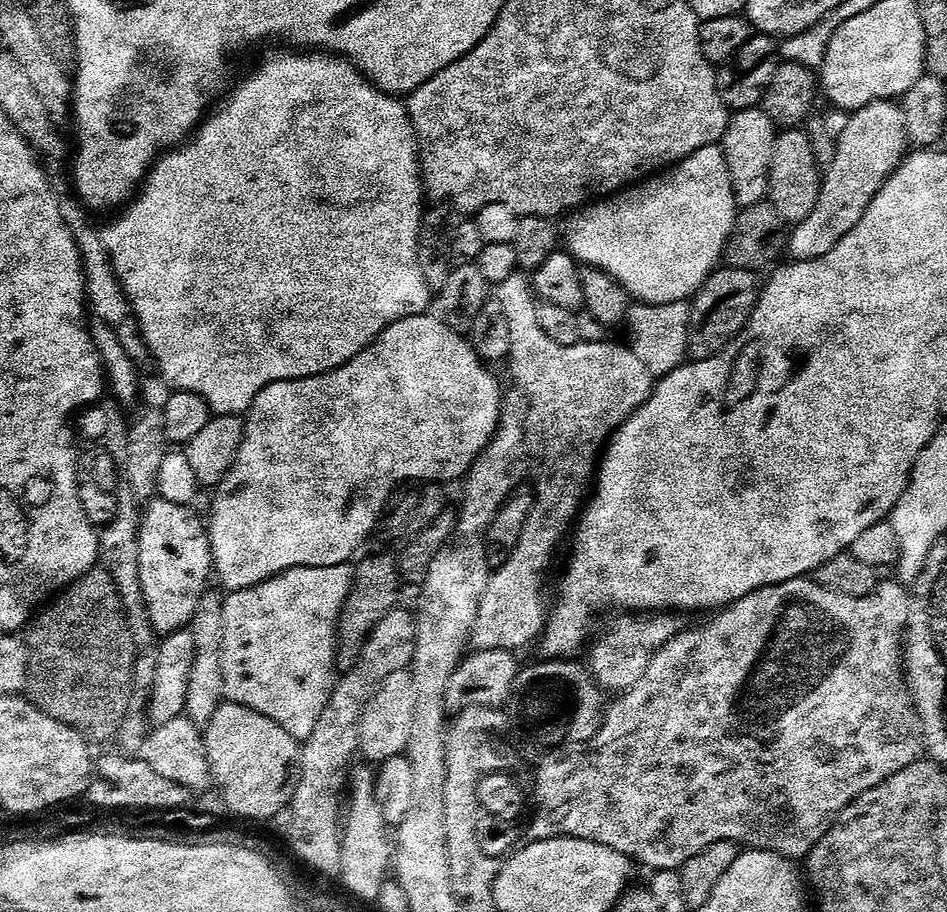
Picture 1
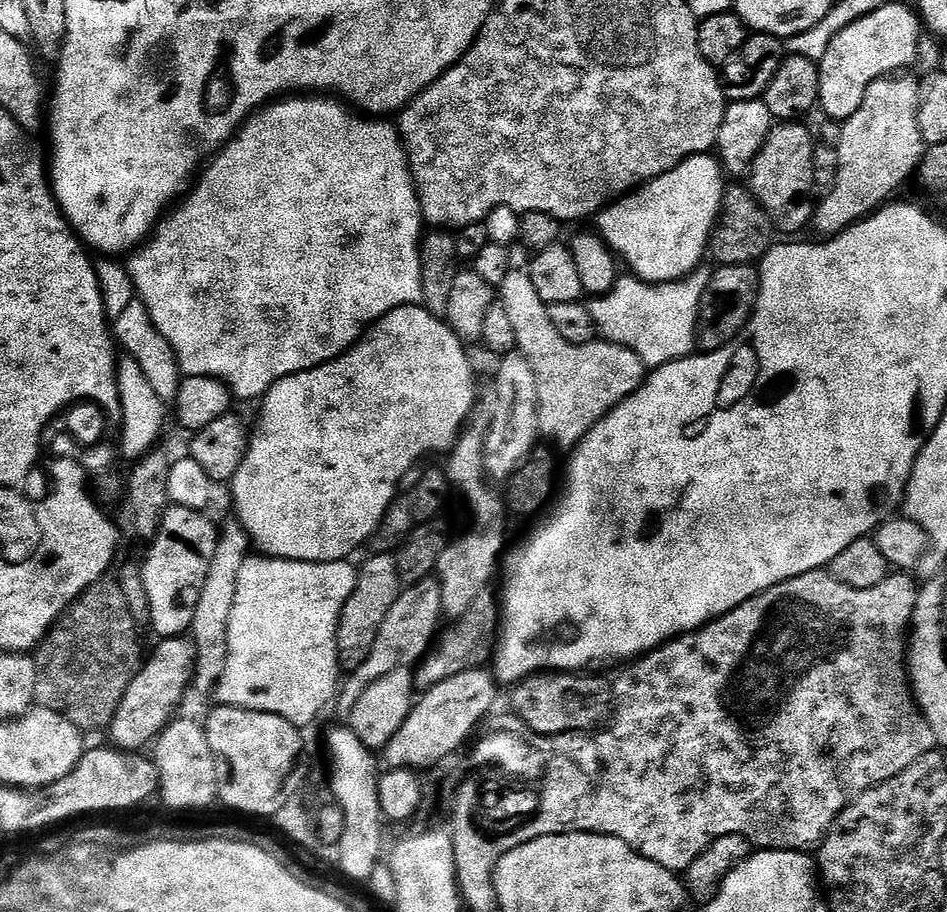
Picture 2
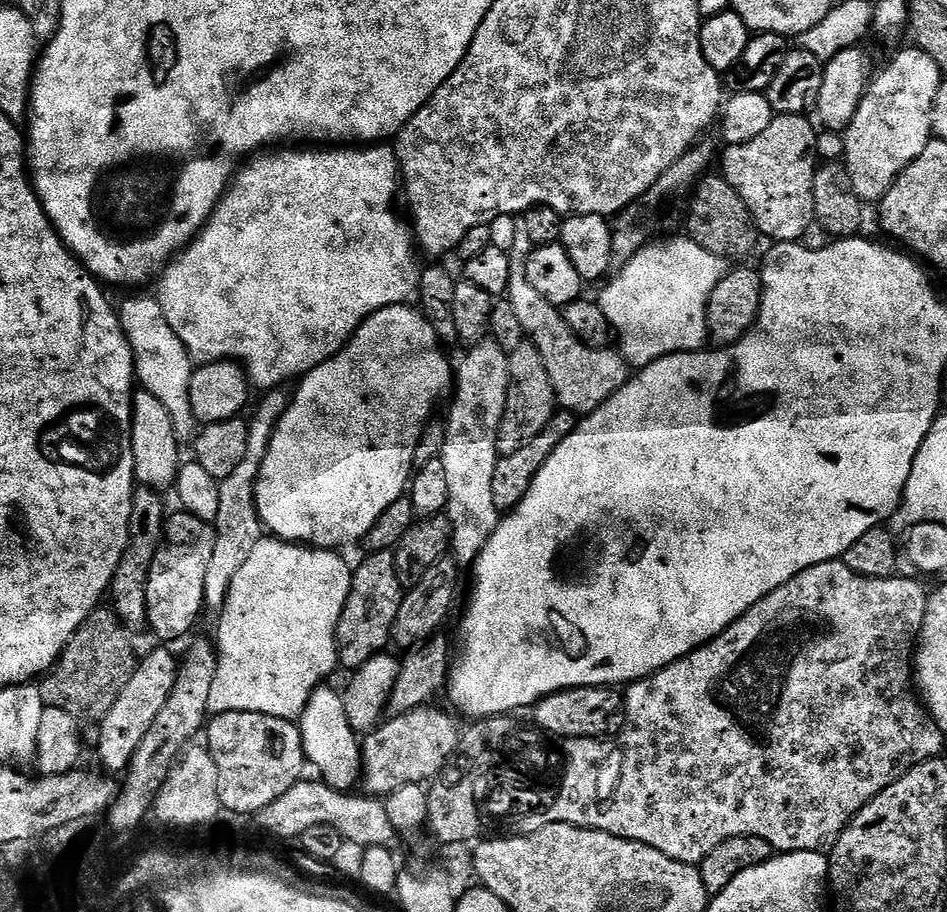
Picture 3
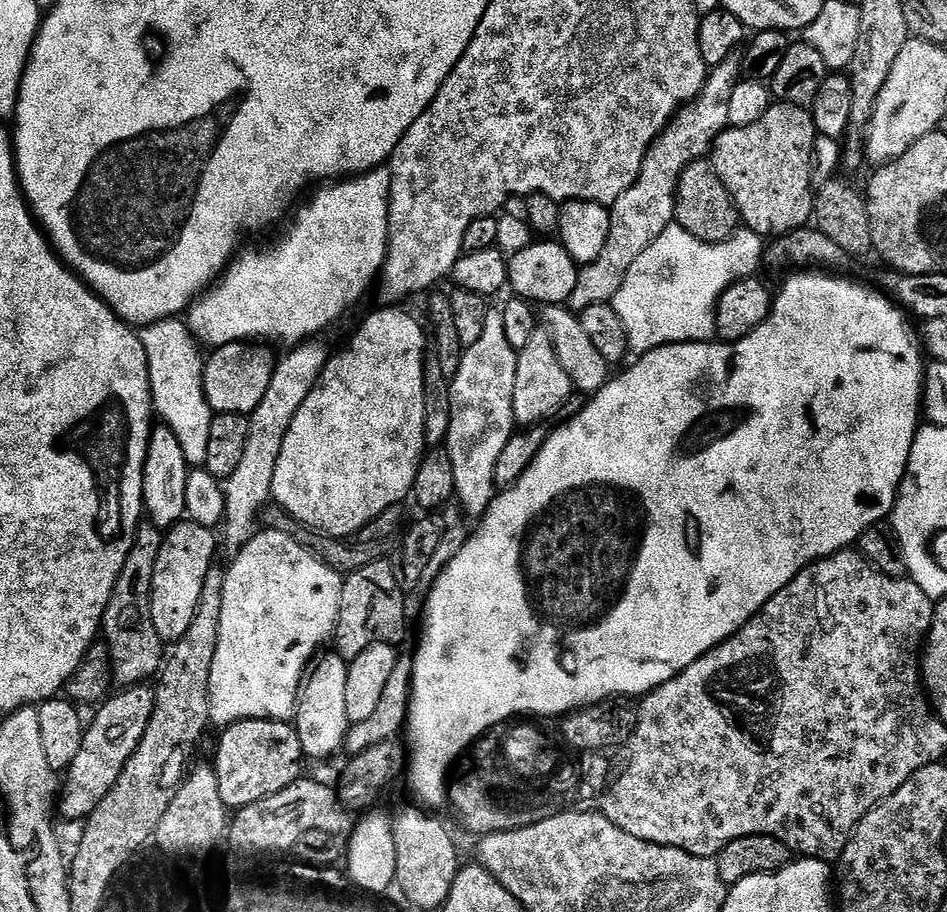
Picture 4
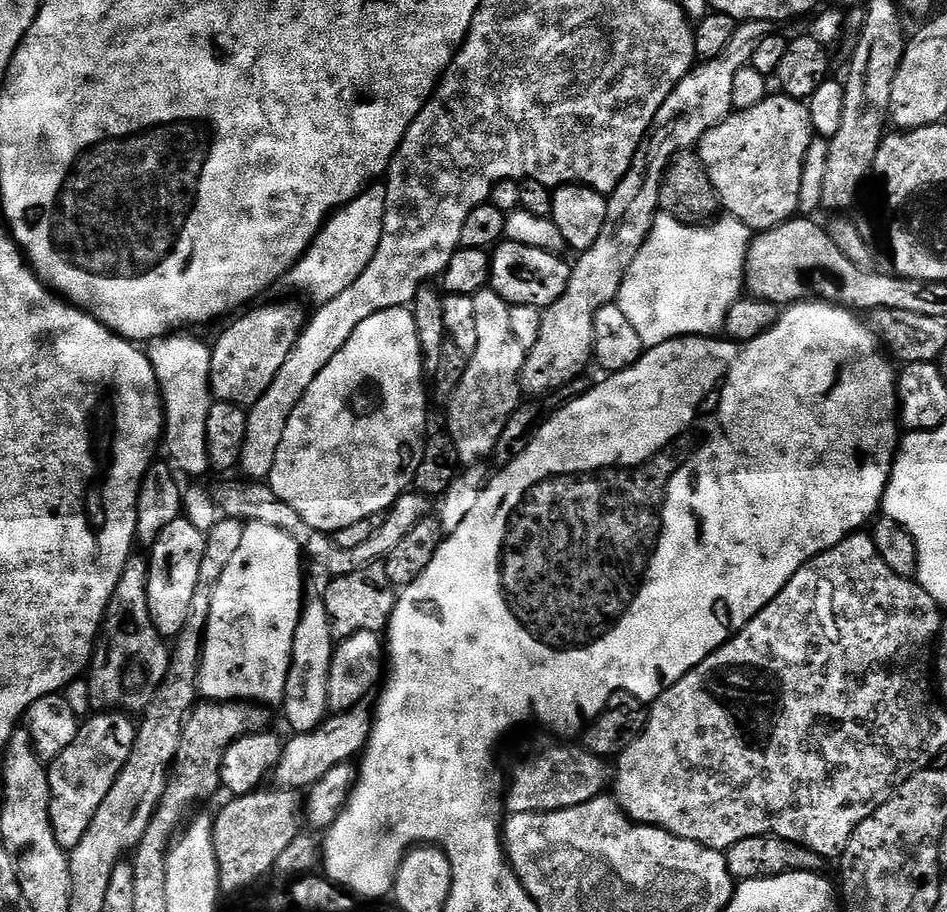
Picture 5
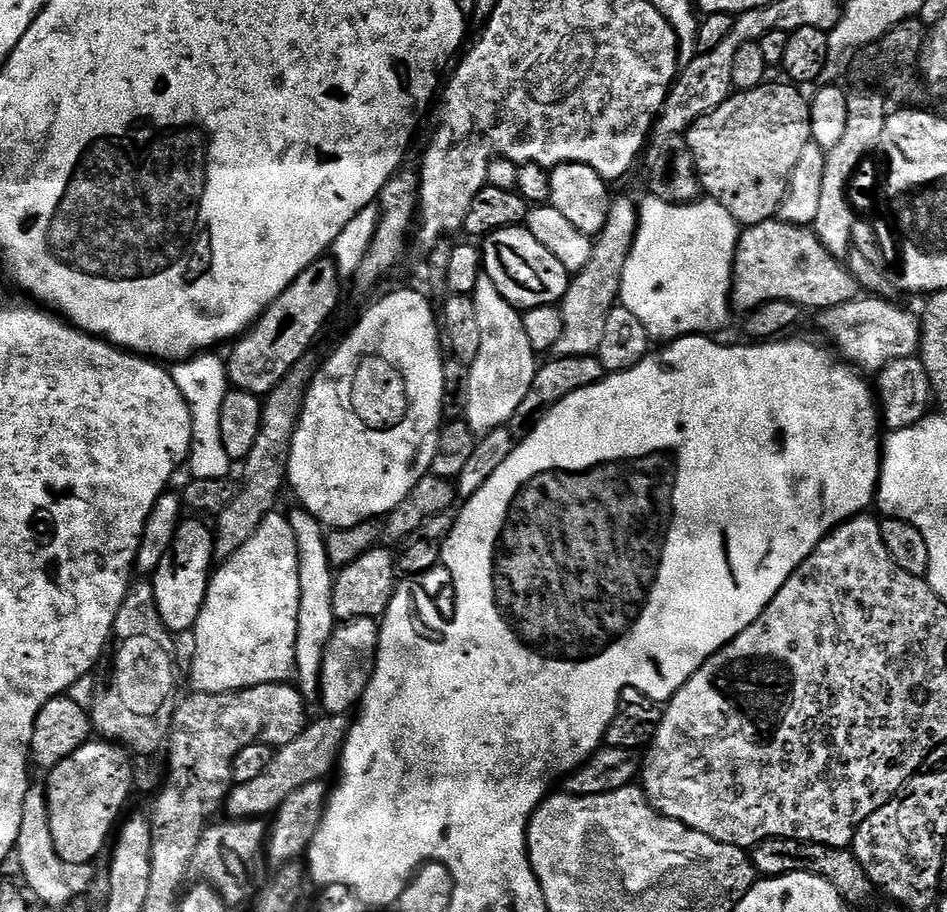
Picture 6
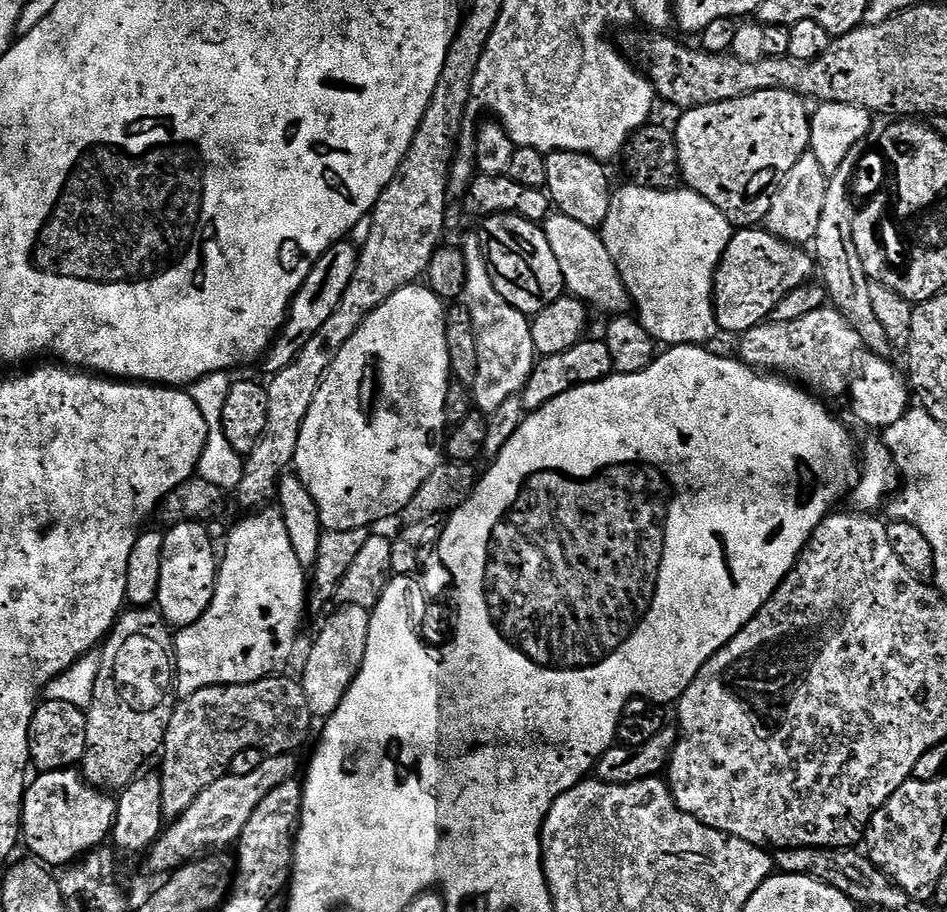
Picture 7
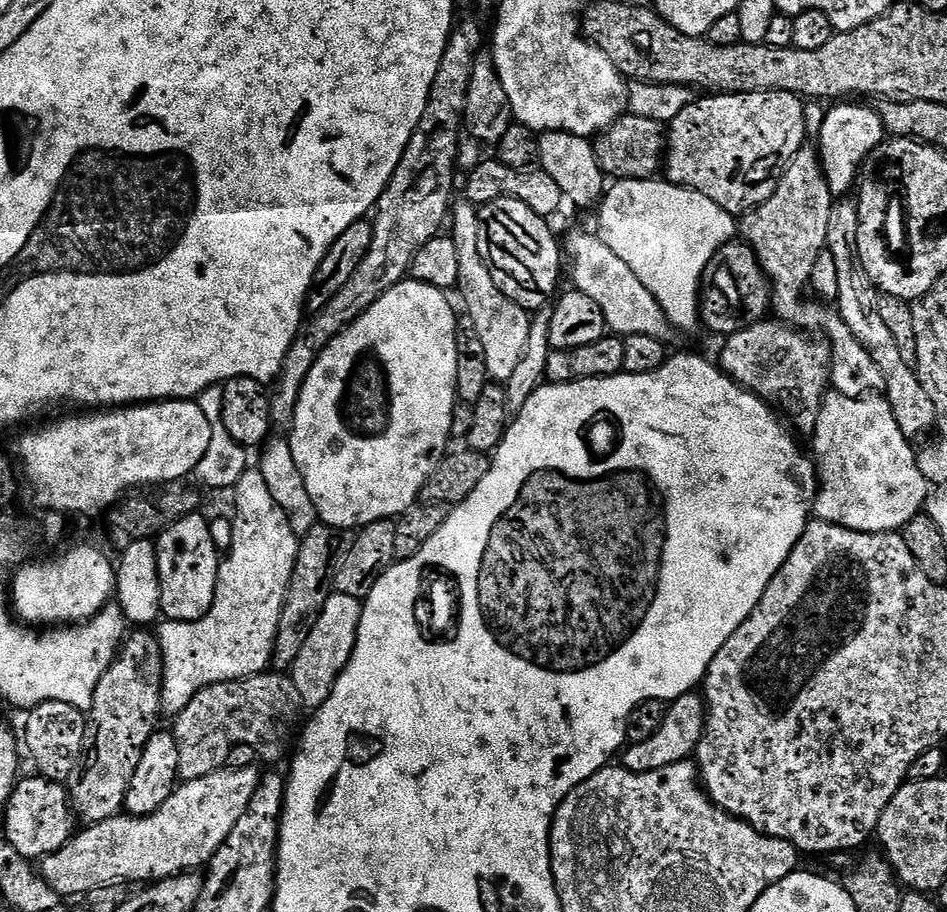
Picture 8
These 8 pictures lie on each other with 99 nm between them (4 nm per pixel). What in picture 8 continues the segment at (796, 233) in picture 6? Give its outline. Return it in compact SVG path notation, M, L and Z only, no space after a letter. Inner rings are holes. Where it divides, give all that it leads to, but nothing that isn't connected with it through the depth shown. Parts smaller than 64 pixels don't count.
M743 239L729 240L716 251L714 258L710 258L704 277L700 279L700 319L703 327L706 326L710 331L717 332L720 338L727 338L733 336L738 330L746 330L746 326L757 324L759 320L765 319L769 308L770 285L764 271L760 268L754 250L749 244L745 244Z

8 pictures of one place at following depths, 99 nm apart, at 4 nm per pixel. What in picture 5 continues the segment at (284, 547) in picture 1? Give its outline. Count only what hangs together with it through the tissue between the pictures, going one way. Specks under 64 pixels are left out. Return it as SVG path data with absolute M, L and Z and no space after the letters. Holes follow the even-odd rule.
M411 307L395 308L382 310L382 314L374 314L374 318L366 318L366 322L362 322L362 326L354 330L350 342L346 342L346 346L342 346L342 350L338 350L338 354L330 358L326 370L322 370L322 374L318 374L318 378L310 382L310 390L306 390L294 414L290 414L290 422L286 422L286 434L282 434L282 446L278 446L278 458L274 458L274 470L268 476L267 483L272 485L274 494L278 494L278 498L286 502L286 506L294 506L294 510L298 510L298 514L302 514L302 518L306 518L306 522L314 526L314 530L335 534L346 526L354 526L354 522L379 517L395 505L396 499L403 492L413 487L430 429L428 396L424 393L424 352L420 349L420 328L416 325L416 316L412 311Z

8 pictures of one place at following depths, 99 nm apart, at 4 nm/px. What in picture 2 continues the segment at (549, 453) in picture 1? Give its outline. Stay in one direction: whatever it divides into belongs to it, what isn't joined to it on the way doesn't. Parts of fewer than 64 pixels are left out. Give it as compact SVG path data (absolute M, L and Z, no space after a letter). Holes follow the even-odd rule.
M516 246L511 249L511 254L516 266L510 269L506 282L500 285L498 300L504 305L506 315L514 326L517 349L536 379L540 436L553 440L548 442L557 449L571 450L598 421L610 414L610 410L617 408L644 385L646 369L642 358L621 344L609 344L603 338L597 338L590 344L566 342L562 334L554 330L548 317L548 305L538 298L534 282L530 282L530 274L524 267L529 263L529 253ZM491 591L478 594L466 610L466 614L455 617L448 629L437 635L423 660L414 668L414 684L417 689L427 690L454 678L454 674L466 674L475 668L484 668L493 659L494 645L498 639L498 625L502 619L502 608L492 597Z

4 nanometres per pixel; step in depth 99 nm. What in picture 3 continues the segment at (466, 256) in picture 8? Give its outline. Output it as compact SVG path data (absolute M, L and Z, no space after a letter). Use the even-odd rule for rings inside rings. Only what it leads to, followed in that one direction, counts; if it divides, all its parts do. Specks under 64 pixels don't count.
M485 338L479 344L467 349L468 357L458 364L454 376L454 395L451 397L452 409L448 412L448 425L444 428L444 445L438 452L442 466L446 466L446 482L450 485L450 498L446 515L452 523L451 555L457 565L475 565L482 554L486 542L490 542L492 531L500 525L502 513L494 506L494 470L500 452L500 427L508 401L508 353L497 346L495 340Z

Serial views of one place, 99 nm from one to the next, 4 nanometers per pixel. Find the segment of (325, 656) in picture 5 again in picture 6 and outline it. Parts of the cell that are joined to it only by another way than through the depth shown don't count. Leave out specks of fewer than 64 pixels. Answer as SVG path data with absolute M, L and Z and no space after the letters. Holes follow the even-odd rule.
M301 508L289 511L287 517L294 531L295 546L298 548L299 608L294 676L297 688L304 698L314 700L319 697L322 658L338 624L333 614L334 570L326 554L326 530L320 520Z

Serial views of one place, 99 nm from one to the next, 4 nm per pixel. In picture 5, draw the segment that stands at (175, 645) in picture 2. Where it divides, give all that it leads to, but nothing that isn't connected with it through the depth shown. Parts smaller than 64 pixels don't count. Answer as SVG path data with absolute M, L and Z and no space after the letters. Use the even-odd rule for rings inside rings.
M104 710L93 715L83 725L83 734L58 759L51 761L48 768L52 791L50 822L54 826L54 838L58 838L58 846L71 850L86 838L90 822L94 822L98 808L106 802L106 794L110 794L114 782L122 774L132 753L138 727L137 721L128 716L131 715L120 710Z

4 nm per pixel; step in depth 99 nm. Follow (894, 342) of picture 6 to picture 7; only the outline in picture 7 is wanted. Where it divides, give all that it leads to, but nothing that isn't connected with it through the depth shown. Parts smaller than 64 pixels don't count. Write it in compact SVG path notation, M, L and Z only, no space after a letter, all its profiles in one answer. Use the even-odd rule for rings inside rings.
M831 306L813 310L794 322L769 319L743 333L739 340L738 356L745 364L765 374L779 374L824 398L844 396L849 391L862 352L862 341L856 327Z

